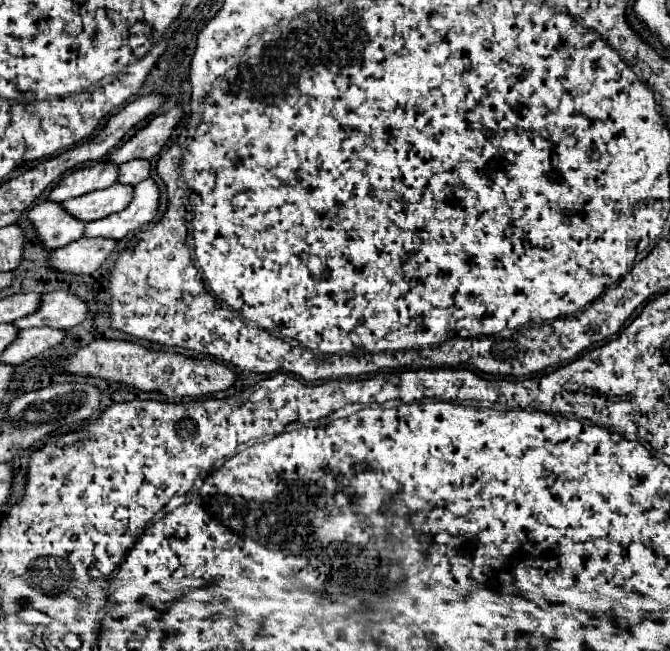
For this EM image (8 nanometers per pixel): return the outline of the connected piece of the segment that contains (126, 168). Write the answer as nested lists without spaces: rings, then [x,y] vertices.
[[[132,160],[132,162],[124,162],[120,166],[120,174],[116,178],[118,184],[128,184],[128,186],[136,186],[138,182],[142,182],[144,178],[150,176],[150,162],[148,160]]]

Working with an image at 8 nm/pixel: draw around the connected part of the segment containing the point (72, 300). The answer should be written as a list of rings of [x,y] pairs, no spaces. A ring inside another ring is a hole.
[[[64,290],[58,292],[46,292],[40,298],[40,310],[18,318],[12,322],[18,330],[22,328],[34,328],[34,326],[50,326],[50,328],[72,328],[80,324],[88,314],[88,306],[76,298],[74,294],[68,294]]]

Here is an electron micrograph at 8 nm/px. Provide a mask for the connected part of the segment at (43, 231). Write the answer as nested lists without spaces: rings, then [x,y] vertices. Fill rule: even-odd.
[[[40,202],[28,212],[28,220],[32,222],[44,250],[56,250],[82,238],[86,226],[64,212],[58,202]]]

